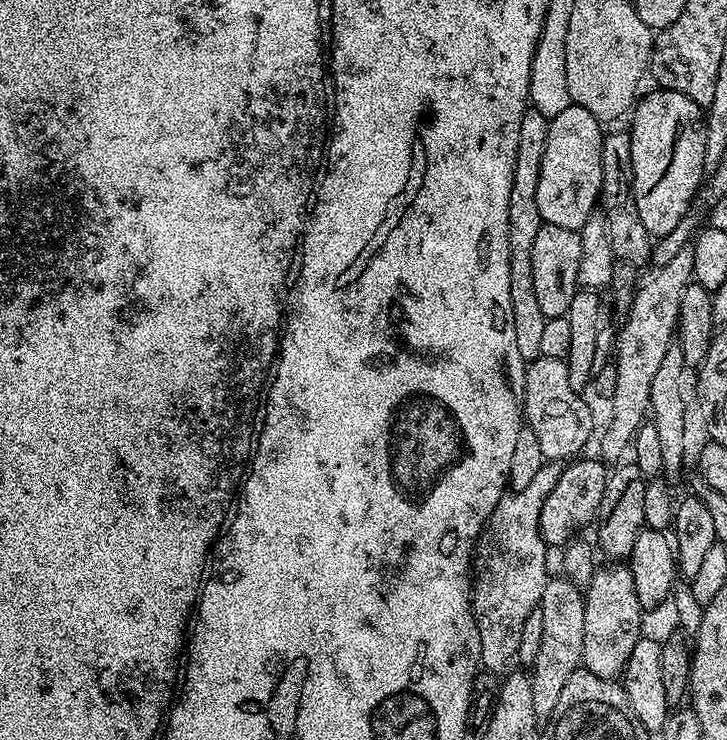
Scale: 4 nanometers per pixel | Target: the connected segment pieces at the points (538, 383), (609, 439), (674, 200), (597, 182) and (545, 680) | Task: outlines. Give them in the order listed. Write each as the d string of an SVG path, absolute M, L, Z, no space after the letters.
M540 355L525 367L522 416L527 427L534 430L534 438L538 438L538 446L542 446L545 461L568 462L585 451L593 432L592 412L584 398L570 386L567 359Z
M689 246L680 250L665 265L653 267L652 273L645 280L643 277L642 283L637 287L630 310L623 317L624 325L623 322L619 325L616 337L614 363L618 382L615 383L615 391L610 399L612 413L608 416L604 433L600 437L597 435L587 445L589 457L605 462L619 461L623 457L620 455L629 451L637 428L645 423L650 412L650 385L654 382L654 373L662 363L662 358L666 358L666 350L674 347L678 306L682 302L682 290L686 290L692 280L693 266L694 250Z
M655 90L648 97L641 99L635 105L634 111L631 113L632 128L630 127L630 135L632 137L632 193L634 194L634 202L638 206L638 215L642 217L642 226L646 226L648 233L653 238L664 237L670 234L674 226L678 226L684 215L690 212L693 202L697 199L698 193L702 187L702 181L705 179L704 171L704 118L705 113L702 111L701 105L695 104L684 92L673 92L671 90Z
M573 104L566 110L562 110L562 114L551 117L548 121L548 137L546 138L546 154L542 154L542 170L538 178L538 214L541 221L554 226L566 226L567 228L575 228L579 230L586 222L586 218L590 218L590 214L597 211L598 201L600 198L600 187L602 186L602 142L605 138L605 133L600 132L602 128L601 121L597 120L594 114L590 114L590 110L586 110L582 106Z
M566 578L549 579L540 599L543 615L542 644L538 656L530 667L530 695L534 701L534 714L538 722L546 722L562 698L570 674L578 671L582 664L582 646L586 630L584 592Z

